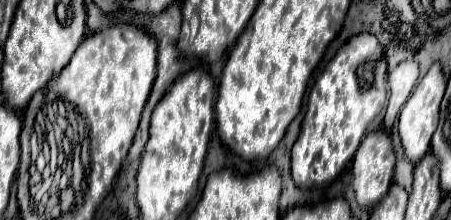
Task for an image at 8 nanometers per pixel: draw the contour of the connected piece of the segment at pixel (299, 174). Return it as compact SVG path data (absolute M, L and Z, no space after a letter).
M360 33L338 49L310 91L308 111L292 147L292 179L296 185L310 189L334 181L352 161L368 125L384 109L386 97L384 51L374 35Z

